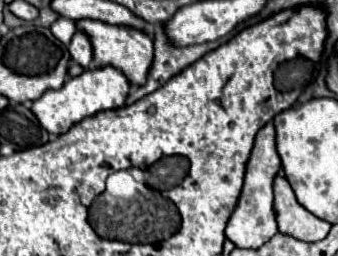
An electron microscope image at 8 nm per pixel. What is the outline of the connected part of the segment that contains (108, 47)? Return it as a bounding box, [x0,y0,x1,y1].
[77,19,153,87]

